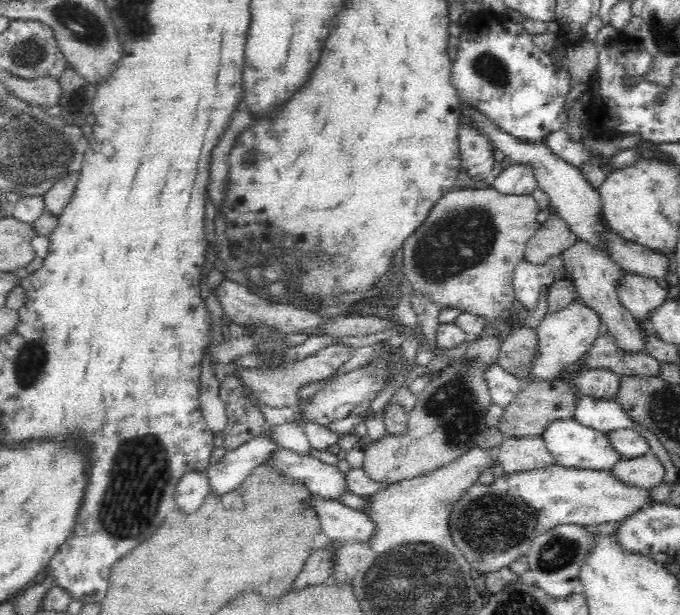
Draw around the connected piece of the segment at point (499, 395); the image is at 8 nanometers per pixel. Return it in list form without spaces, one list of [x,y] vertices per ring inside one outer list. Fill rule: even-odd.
[[[492,365],[485,372],[485,381],[494,404],[498,404],[503,409],[517,398],[523,383],[500,365]]]

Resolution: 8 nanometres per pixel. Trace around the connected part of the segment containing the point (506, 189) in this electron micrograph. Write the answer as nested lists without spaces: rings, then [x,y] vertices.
[[[511,164],[490,181],[502,194],[531,194],[537,187],[533,168],[527,164]]]

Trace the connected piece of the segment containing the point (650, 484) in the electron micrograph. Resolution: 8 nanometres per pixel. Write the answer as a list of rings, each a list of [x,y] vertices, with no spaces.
[[[651,450],[636,458],[620,459],[612,467],[611,473],[618,480],[632,486],[651,489],[664,482],[664,466]]]

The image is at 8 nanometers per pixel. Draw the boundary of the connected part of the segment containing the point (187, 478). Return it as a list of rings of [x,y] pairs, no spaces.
[[[188,470],[182,474],[175,488],[176,508],[182,509],[186,514],[196,511],[200,506],[211,486],[207,473],[197,470]]]

